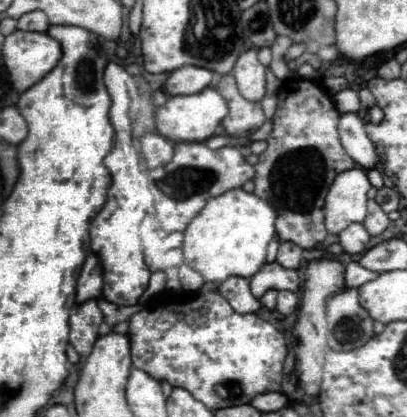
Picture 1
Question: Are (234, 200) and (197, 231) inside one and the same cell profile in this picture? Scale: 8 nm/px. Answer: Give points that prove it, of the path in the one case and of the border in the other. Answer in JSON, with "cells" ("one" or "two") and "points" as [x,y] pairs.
{"cells":"one","points":[[221,222]]}

